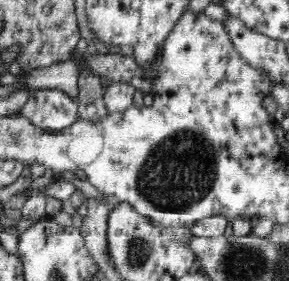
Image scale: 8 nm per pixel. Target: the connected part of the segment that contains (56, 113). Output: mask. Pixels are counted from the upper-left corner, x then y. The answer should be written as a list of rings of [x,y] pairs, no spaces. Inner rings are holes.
[[[56,89],[34,90],[17,115],[48,133],[59,132],[79,119],[78,103]]]

